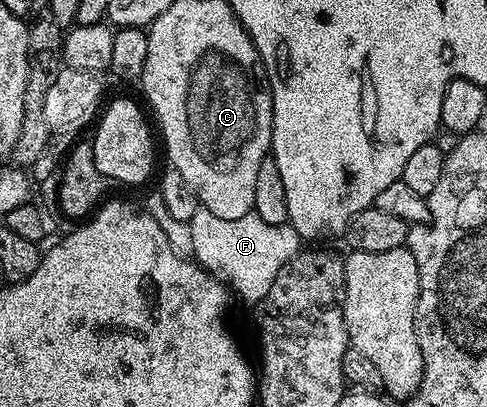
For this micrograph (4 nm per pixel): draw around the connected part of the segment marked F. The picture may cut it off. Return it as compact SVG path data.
M197 206L187 227L193 237L191 254L195 260L205 271L227 284L235 294L237 291L241 301L249 305L259 303L266 293L270 293L274 277L278 277L282 267L302 250L300 235L292 226L288 223L268 225L254 213L237 219L223 219L214 217L210 209Z

